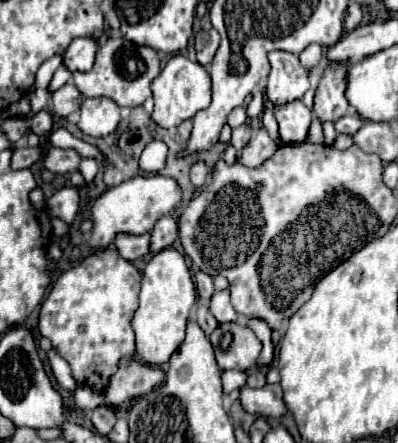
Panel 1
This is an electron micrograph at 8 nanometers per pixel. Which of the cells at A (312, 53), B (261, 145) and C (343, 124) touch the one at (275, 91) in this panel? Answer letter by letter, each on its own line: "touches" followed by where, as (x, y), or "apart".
A: touches (303, 64)
B: apart
C: apart

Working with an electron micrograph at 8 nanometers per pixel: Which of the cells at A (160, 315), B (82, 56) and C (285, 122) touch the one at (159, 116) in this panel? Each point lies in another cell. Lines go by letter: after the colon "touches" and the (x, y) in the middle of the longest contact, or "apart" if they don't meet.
A: apart
B: apart
C: apart

